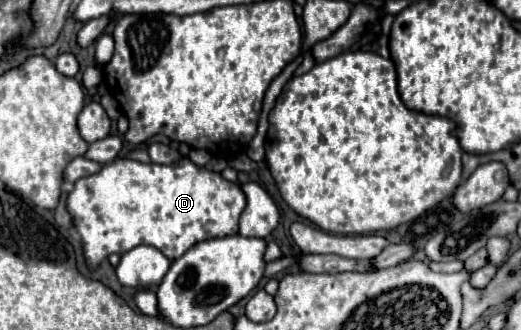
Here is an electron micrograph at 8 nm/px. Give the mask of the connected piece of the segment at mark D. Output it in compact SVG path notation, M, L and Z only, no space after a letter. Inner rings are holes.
M182 157L174 165L114 159L102 165L98 173L78 179L66 199L66 209L72 217L74 229L82 237L82 253L90 271L96 271L98 265L104 259L108 259L108 255L124 255L136 245L152 245L160 249L170 261L174 261L182 257L198 241L238 235L238 217L244 207L246 195L242 193L242 187L238 183L226 181L220 173L194 165L188 157Z

